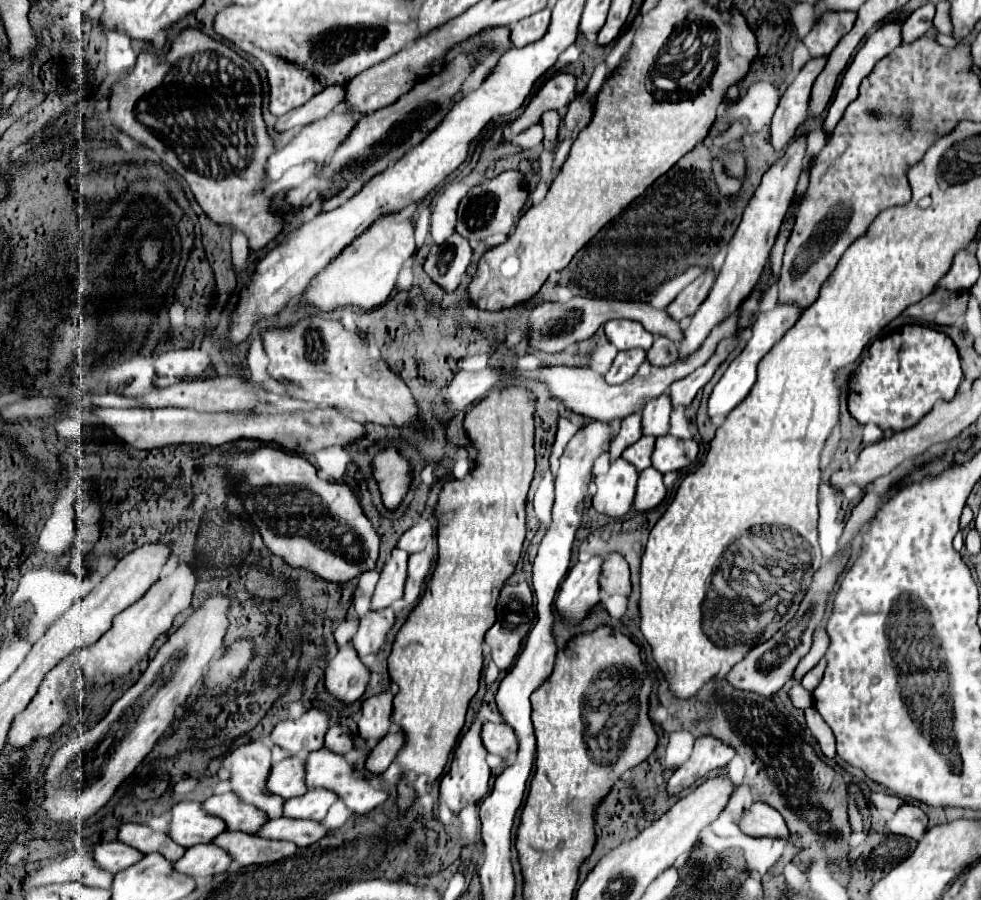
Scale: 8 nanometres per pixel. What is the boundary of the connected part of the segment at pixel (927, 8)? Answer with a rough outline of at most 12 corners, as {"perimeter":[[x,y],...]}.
{"perimeter":[[935,3],[913,11],[901,29],[903,43],[913,43],[933,27]]}

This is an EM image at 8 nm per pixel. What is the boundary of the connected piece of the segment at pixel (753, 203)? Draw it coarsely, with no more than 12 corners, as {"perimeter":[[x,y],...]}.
{"perimeter":[[807,137],[763,175],[679,361],[749,297],[795,197]]}

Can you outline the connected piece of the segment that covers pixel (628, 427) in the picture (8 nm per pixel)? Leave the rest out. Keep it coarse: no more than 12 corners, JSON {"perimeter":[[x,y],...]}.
{"perimeter":[[631,413],[621,421],[611,441],[611,457],[641,437],[641,415]]}

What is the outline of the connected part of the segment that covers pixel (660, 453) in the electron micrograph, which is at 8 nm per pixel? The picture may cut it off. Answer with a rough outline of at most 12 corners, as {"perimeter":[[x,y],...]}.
{"perimeter":[[673,435],[657,437],[653,467],[681,471],[695,461],[699,445]]}

